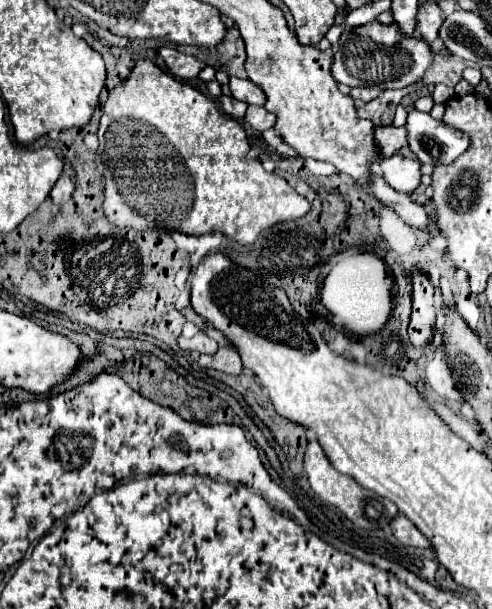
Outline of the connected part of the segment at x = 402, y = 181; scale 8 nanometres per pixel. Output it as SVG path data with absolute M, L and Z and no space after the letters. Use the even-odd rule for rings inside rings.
M393 155L381 161L383 179L401 193L413 193L421 183L421 163L417 159L407 159Z

